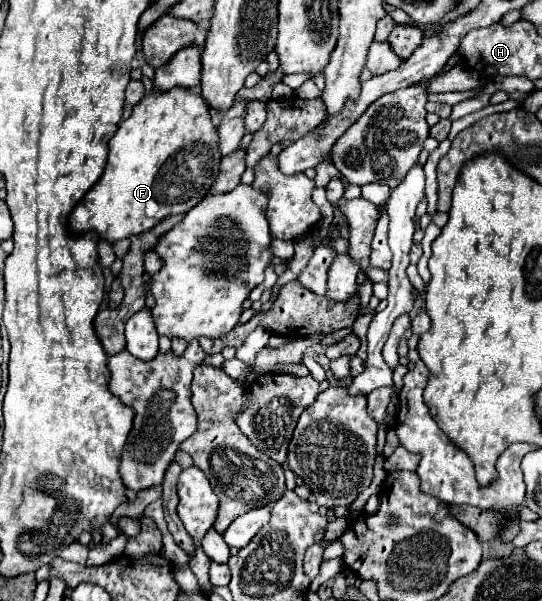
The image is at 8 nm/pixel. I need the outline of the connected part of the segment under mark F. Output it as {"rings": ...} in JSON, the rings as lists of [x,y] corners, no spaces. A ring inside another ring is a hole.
{"rings":[[[191,45],[181,49],[161,71],[163,75],[155,75],[153,89],[161,93],[145,95],[135,107],[129,119],[119,123],[117,133],[109,141],[109,159],[101,179],[91,187],[91,191],[75,205],[71,217],[67,221],[67,229],[71,233],[97,233],[107,243],[115,243],[119,239],[129,239],[131,235],[145,233],[153,229],[159,221],[169,215],[179,215],[191,211],[213,185],[219,173],[219,149],[217,149],[217,133],[211,119],[211,113],[201,95],[195,95],[193,87],[199,85],[199,47]]]}

